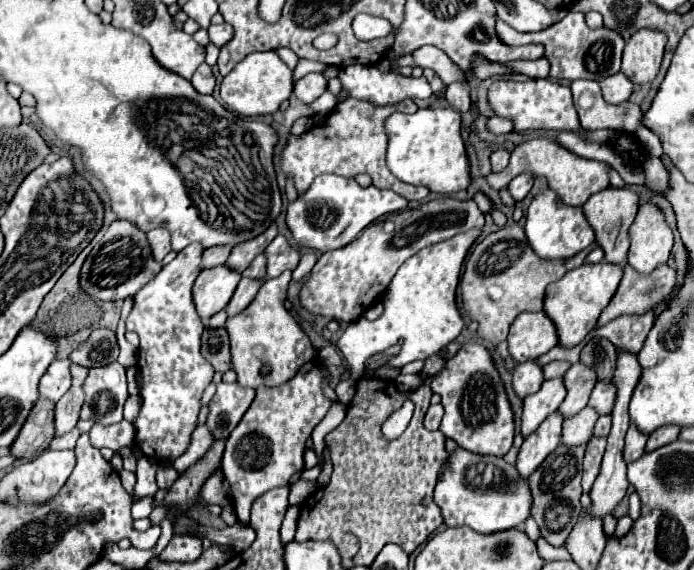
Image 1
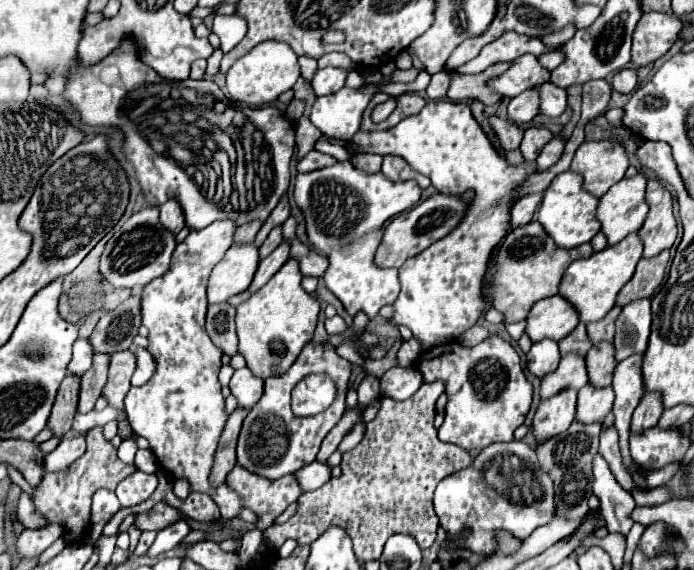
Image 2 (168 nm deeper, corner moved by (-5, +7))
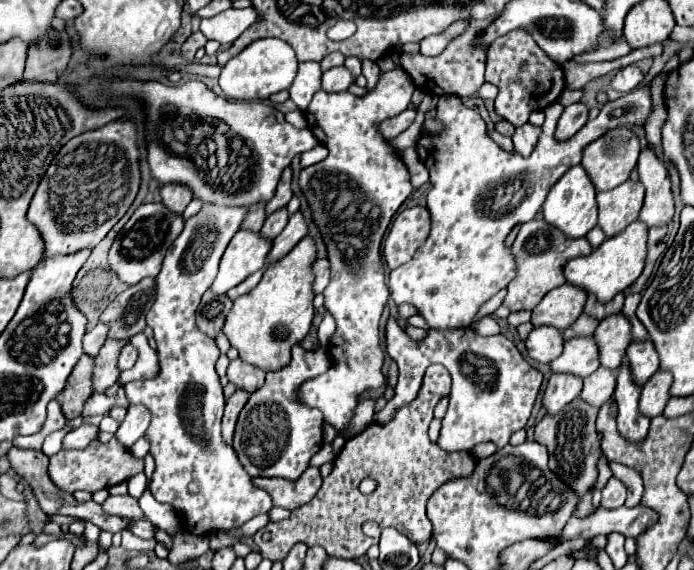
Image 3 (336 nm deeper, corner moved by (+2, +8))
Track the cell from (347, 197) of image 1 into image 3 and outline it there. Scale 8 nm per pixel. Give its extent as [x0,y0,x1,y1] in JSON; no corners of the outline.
[299,70,415,436]

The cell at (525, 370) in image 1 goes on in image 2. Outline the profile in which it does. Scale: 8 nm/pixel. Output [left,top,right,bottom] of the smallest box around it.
[526,341,560,379]

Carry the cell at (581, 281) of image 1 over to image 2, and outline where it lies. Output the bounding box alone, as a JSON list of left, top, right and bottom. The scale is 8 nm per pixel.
[558,233,642,325]

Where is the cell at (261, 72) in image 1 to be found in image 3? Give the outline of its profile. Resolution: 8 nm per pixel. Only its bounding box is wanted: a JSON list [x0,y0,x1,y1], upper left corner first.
[219,38,297,100]

